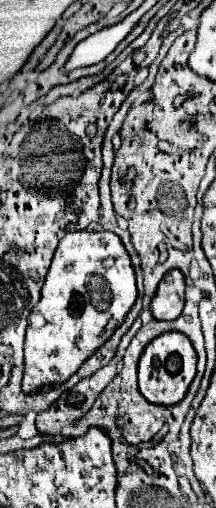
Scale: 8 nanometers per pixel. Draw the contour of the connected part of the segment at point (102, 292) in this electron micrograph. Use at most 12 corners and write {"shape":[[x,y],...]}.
{"shape":[[112,232],[60,240],[22,392],[66,382],[138,296]]}

